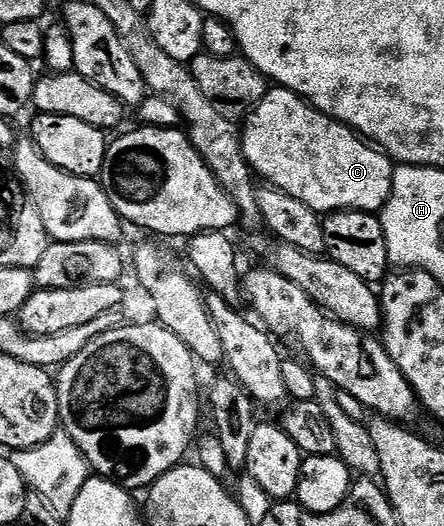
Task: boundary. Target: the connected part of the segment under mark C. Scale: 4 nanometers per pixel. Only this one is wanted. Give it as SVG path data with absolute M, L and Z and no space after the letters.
M271 86L264 101L256 105L241 128L242 148L250 170L263 184L278 187L288 197L304 201L308 209L319 213L331 211L373 211L381 212L392 193L395 164L389 155L367 140L359 137L345 123L338 123L328 118L322 111L317 111L302 96L286 87Z

